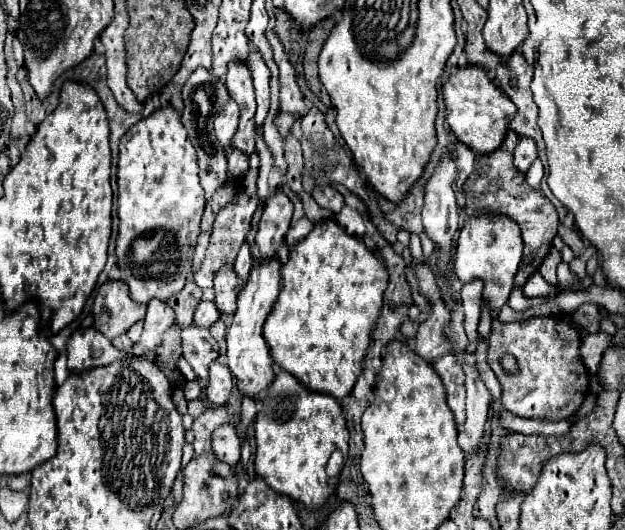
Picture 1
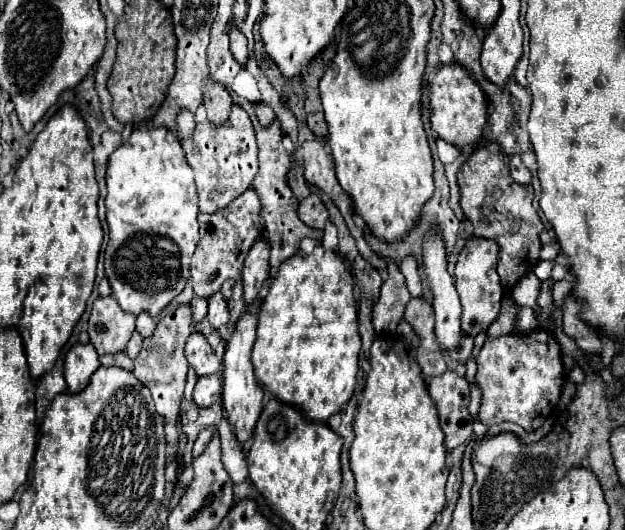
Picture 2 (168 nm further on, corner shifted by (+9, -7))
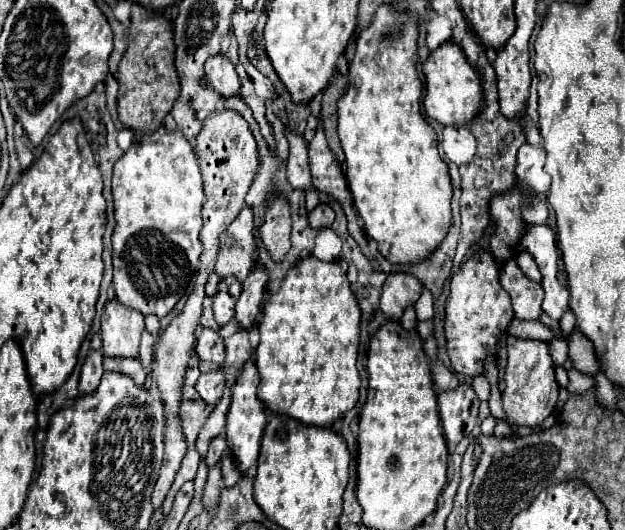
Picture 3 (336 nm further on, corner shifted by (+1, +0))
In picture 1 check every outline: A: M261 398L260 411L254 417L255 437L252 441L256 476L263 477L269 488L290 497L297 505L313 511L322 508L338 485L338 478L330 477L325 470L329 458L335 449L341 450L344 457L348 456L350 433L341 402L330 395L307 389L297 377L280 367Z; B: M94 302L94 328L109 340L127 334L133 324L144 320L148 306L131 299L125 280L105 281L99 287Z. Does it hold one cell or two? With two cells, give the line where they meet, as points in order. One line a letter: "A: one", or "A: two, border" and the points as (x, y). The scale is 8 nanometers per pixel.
A: one
B: one

